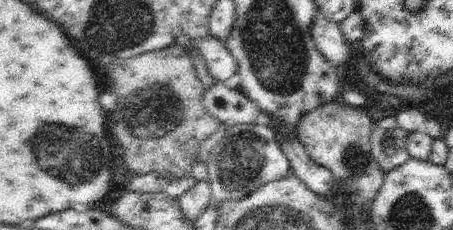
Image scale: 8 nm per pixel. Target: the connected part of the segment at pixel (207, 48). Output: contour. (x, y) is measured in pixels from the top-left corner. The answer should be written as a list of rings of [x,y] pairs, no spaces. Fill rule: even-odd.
[[[212,33],[203,40],[195,40],[191,48],[195,48],[201,54],[210,74],[216,80],[229,80],[231,76],[239,73],[240,64],[237,57],[228,48],[226,42],[221,41]]]

